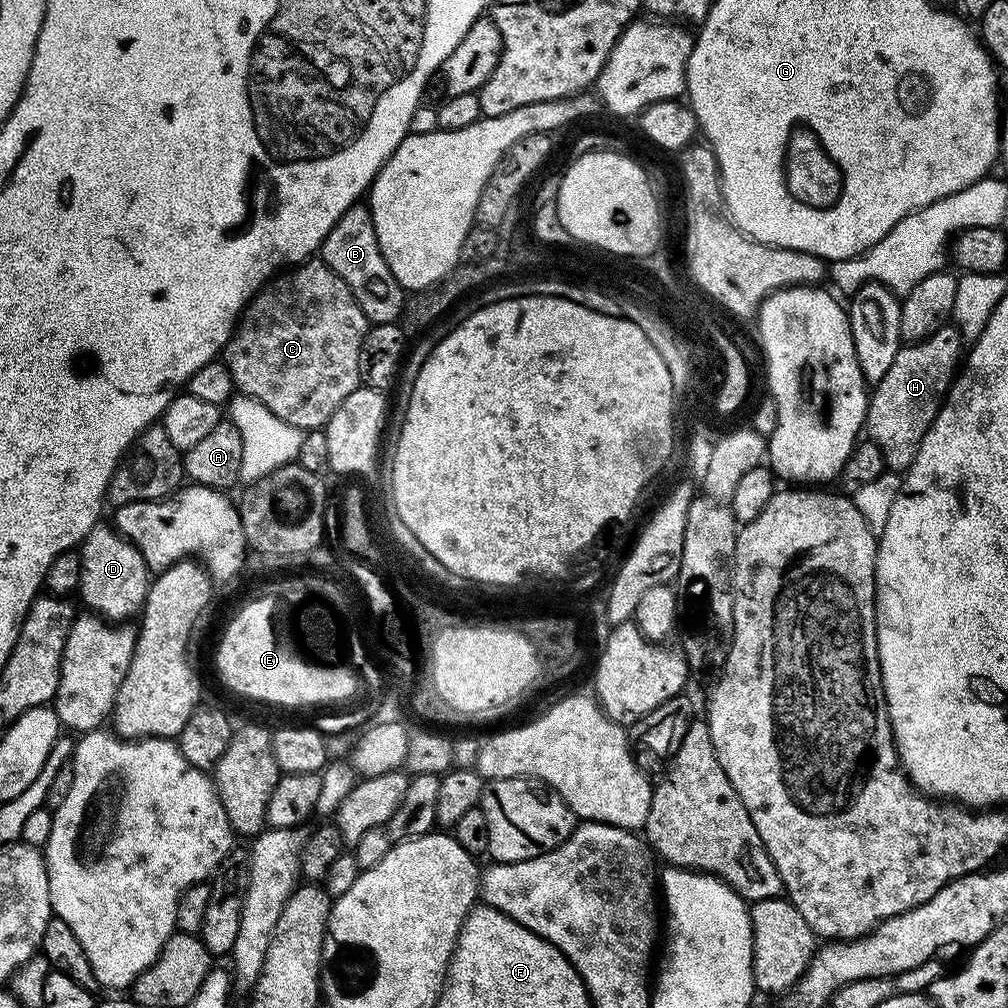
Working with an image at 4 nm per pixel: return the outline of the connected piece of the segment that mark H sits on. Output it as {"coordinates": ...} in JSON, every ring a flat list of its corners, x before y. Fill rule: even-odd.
{"coordinates":[[955,326,939,328,925,340,905,343,898,354,894,354,890,370,871,389,868,409,864,415,864,428,867,439,874,441,878,450,882,450,887,471,903,474,914,462,922,438,930,430,957,375,962,360,960,344,962,337,959,328]]}

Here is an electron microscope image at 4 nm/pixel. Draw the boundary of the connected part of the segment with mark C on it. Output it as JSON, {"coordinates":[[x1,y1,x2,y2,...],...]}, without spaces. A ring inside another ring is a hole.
{"coordinates":[[309,258,302,264,297,264,281,271,279,274,271,277,268,283,249,300,247,308,241,312,240,318,236,322,236,327,232,329,232,336,228,339,228,345,224,347,222,363,230,370,233,389,241,396,249,396,258,402,262,402,266,406,266,410,270,410,270,414,282,418,282,422,286,422,295,428,301,430,323,429,324,425,327,424,330,417,334,414,334,410,338,410,338,406,346,398,350,398,350,394,354,394,356,388,361,387,358,354,362,350,362,338,368,333,370,327,369,321,361,318,363,314,362,306,358,306,350,286,346,286,346,282,342,282,342,278,338,278,338,274,334,274,334,270,330,270,330,266,324,263,323,260]]}

